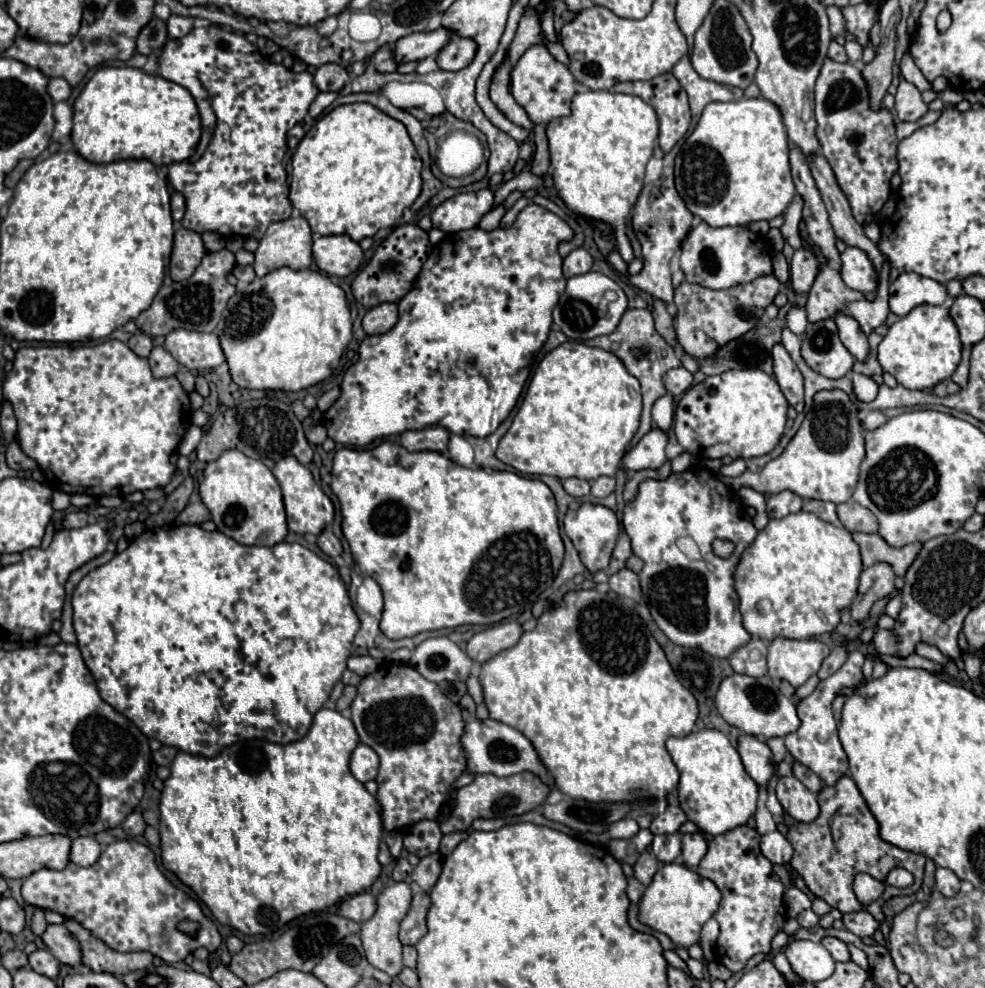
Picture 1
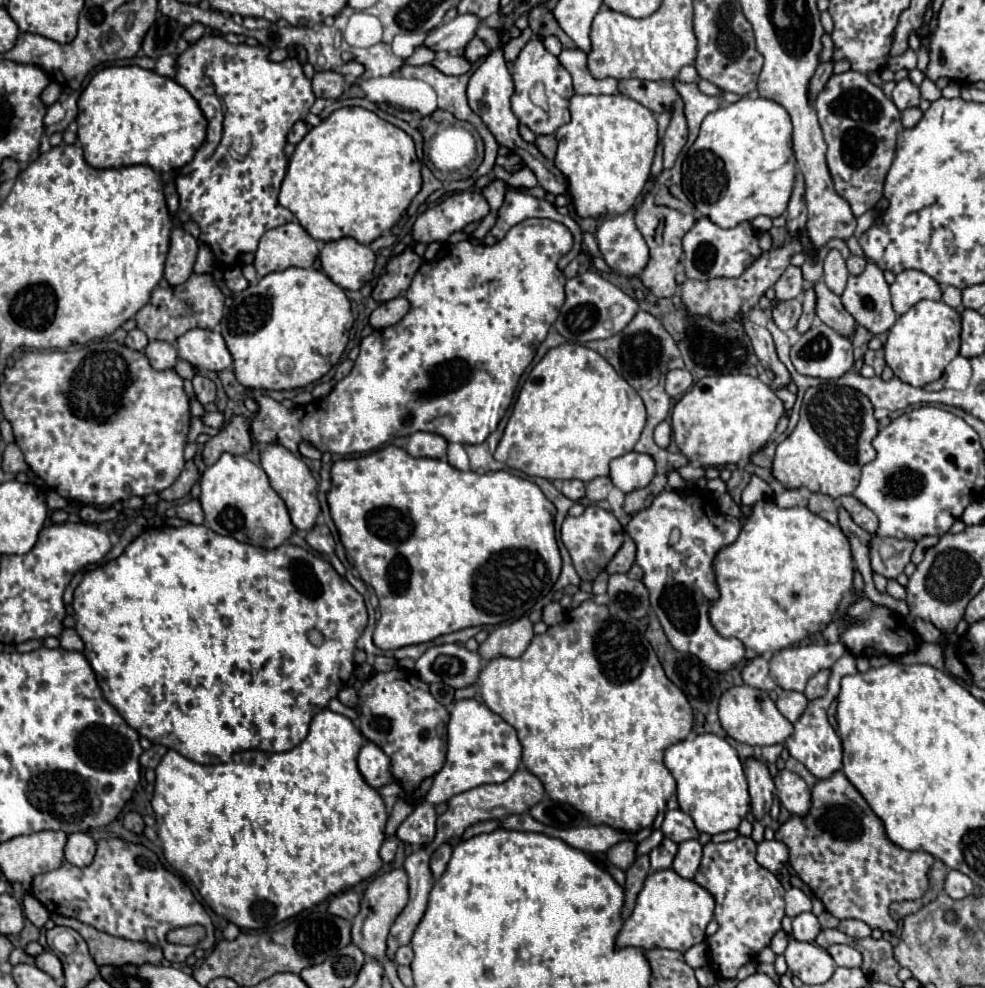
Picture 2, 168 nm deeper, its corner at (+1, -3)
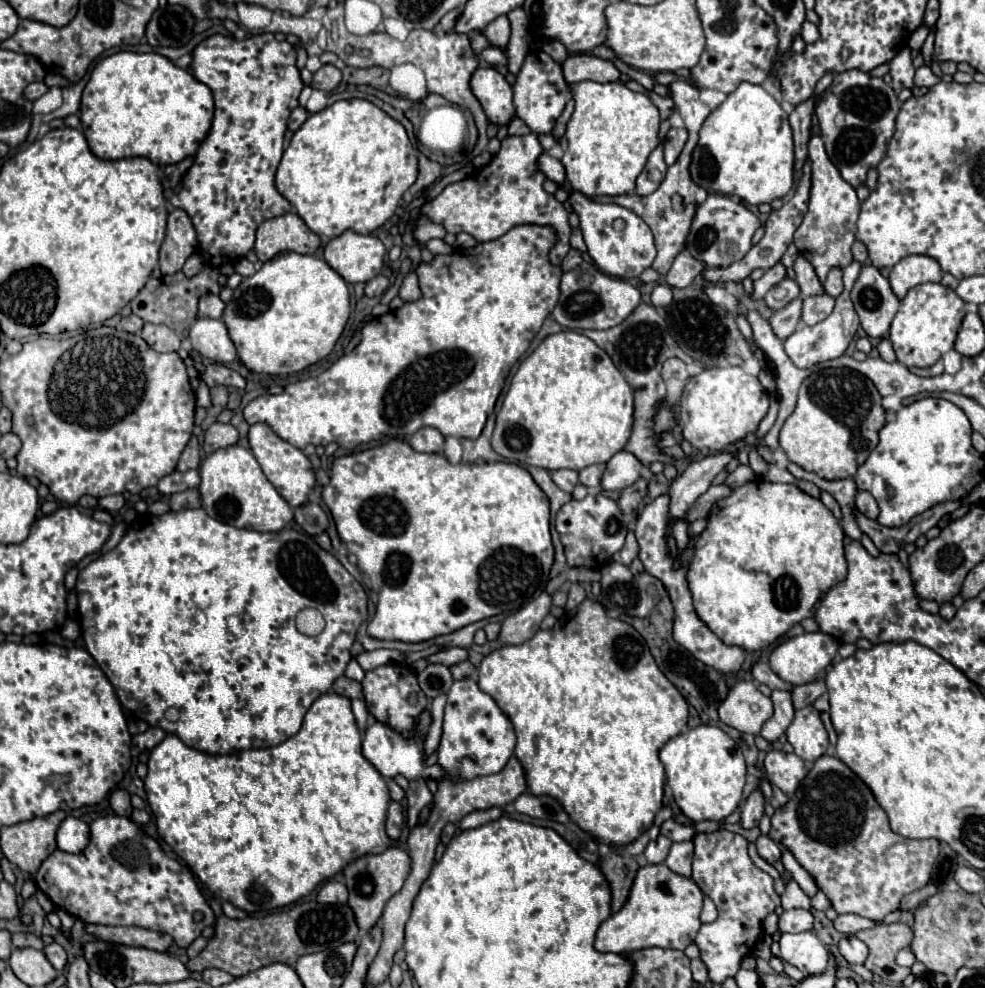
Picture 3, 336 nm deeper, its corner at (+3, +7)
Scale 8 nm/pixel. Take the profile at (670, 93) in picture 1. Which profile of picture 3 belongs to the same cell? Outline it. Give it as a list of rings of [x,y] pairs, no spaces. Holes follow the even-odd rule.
[[[671,128],[669,134],[667,134],[667,140],[665,140],[665,164],[671,166],[677,156],[681,154],[683,146],[685,146],[685,140],[687,140],[687,130],[685,128]]]

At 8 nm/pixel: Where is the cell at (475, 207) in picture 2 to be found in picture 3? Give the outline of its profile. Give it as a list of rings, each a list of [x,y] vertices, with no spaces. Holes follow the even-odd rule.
[[[535,134],[505,138],[501,142],[499,154],[493,156],[491,164],[487,164],[477,176],[449,184],[435,200],[423,204],[421,214],[427,216],[431,222],[445,226],[447,232],[467,232],[477,242],[495,240],[517,224],[551,224],[559,234],[559,242],[551,248],[549,260],[559,266],[571,248],[571,226],[565,206],[553,194],[547,194],[543,190],[545,176],[537,170],[535,164],[541,152],[543,148]]]

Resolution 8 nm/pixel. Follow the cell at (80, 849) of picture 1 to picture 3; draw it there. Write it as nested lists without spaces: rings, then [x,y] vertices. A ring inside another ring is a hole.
[[[67,816],[57,830],[57,848],[77,854],[85,850],[85,844],[89,844],[89,826],[75,816]]]

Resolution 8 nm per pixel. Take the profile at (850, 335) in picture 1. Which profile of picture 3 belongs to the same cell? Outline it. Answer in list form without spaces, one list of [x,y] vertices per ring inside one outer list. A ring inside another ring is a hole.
[[[799,256],[793,264],[795,272],[797,272],[797,284],[803,292],[803,296],[819,296],[825,294],[821,280],[817,280],[817,274],[813,272],[813,266],[809,260],[805,260],[803,256]]]

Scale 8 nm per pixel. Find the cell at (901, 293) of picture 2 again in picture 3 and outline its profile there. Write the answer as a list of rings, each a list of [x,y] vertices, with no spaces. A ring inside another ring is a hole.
[[[905,256],[891,268],[891,288],[899,300],[905,298],[905,294],[925,282],[941,282],[941,268],[937,260],[929,256]]]

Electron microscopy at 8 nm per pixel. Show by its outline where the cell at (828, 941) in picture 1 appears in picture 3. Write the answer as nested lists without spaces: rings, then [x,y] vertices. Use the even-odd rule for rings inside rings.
[[[843,936],[839,940],[839,952],[849,964],[863,964],[867,960],[867,946],[855,936]]]

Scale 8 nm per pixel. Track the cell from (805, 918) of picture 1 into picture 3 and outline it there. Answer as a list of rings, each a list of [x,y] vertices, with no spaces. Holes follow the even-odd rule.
[[[803,908],[787,910],[779,916],[779,930],[781,932],[805,932],[813,930],[813,914]]]

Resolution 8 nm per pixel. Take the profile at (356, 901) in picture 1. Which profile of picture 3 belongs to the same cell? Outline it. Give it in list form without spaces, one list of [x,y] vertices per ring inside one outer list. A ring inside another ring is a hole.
[[[334,880],[326,881],[317,894],[317,902],[321,904],[345,904],[347,902],[347,886]]]

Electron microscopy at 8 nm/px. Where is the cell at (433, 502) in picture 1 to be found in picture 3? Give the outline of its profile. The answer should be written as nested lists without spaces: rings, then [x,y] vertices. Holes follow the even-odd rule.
[[[453,436],[445,438],[445,456],[447,458],[443,454],[415,452],[407,442],[393,438],[387,444],[381,444],[377,448],[369,448],[369,450],[361,450],[355,454],[347,454],[333,462],[331,482],[323,488],[323,502],[331,510],[337,532],[339,532],[341,540],[347,544],[347,550],[357,558],[357,568],[369,576],[373,590],[379,596],[377,612],[367,626],[367,634],[371,638],[401,640],[401,642],[431,640],[435,636],[455,632],[455,630],[459,630],[471,622],[483,620],[483,618],[517,612],[537,592],[541,592],[545,588],[545,584],[549,582],[549,570],[553,566],[555,550],[553,550],[553,542],[551,542],[551,534],[549,534],[549,498],[545,496],[545,492],[541,492],[541,488],[531,478],[531,474],[517,464],[511,464],[511,462],[463,464],[463,462],[459,462],[461,452],[463,452],[461,440],[453,438]]]

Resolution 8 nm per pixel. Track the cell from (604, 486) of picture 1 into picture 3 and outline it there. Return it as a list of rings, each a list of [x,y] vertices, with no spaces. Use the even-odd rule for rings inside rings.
[[[593,464],[593,466],[587,466],[579,472],[579,482],[583,486],[587,486],[589,490],[597,490],[601,486],[601,476],[603,476],[603,466]]]

